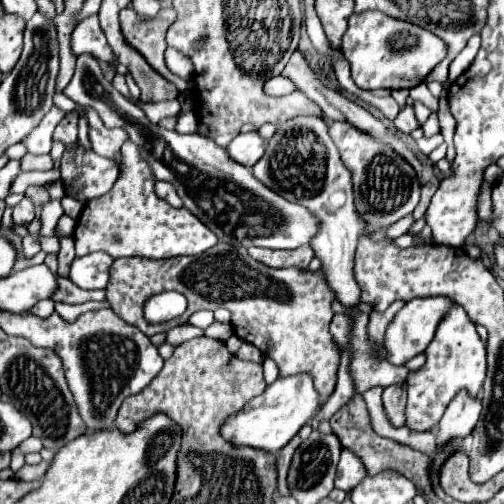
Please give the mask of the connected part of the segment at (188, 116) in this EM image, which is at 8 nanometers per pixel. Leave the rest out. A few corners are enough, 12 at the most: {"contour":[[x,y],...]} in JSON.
{"contour":[[181,111],[175,129],[183,134],[195,131],[195,113]]}

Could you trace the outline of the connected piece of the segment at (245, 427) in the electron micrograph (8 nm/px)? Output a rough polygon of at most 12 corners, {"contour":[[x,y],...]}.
{"contour":[[311,375],[277,379],[221,437],[277,453],[309,419]]}

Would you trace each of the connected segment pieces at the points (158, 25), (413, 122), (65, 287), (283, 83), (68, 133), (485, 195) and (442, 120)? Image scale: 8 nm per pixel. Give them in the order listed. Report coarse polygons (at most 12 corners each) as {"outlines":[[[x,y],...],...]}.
{"outlines":[[[165,7],[149,21],[121,9],[125,41],[181,93],[187,81],[165,65],[165,33],[175,9]],[[409,105],[393,123],[399,131],[411,133],[419,127]],[[57,275],[59,289],[53,301],[85,303],[103,301],[103,291],[79,289]],[[283,75],[267,79],[263,91],[283,97],[297,87]],[[69,113],[53,133],[55,141],[75,145],[77,117]],[[483,183],[479,219],[491,225],[491,185]],[[447,97],[439,99],[441,134],[447,144],[447,159],[455,157],[453,137],[456,122]]]}

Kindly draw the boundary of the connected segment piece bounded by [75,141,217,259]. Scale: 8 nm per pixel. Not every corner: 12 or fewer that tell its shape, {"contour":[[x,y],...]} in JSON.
{"contour":[[133,141],[113,189],[75,225],[79,257],[201,255],[215,243],[191,211],[155,195]]}

